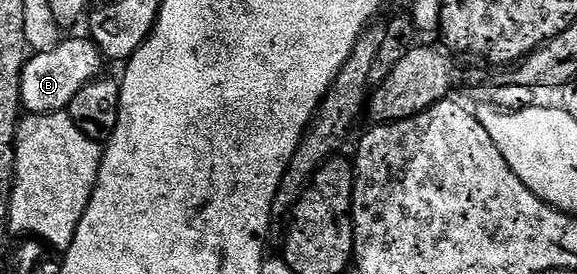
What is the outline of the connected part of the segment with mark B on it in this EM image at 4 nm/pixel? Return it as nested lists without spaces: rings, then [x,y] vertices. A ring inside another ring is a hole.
[[[83,37],[60,40],[57,47],[28,56],[27,66],[21,75],[21,99],[28,114],[64,112],[70,106],[73,95],[77,95],[85,83],[94,81],[104,72],[103,52],[95,46],[94,41]]]

